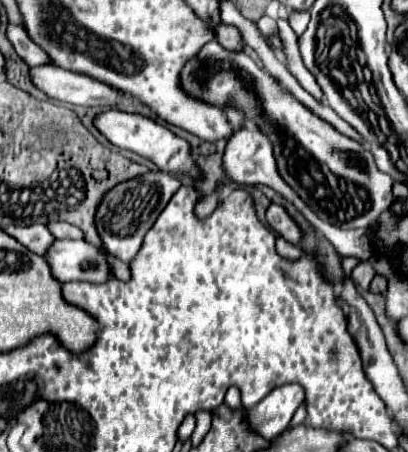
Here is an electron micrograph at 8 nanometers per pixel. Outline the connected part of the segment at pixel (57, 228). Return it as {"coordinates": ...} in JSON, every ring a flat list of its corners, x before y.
{"coordinates":[[48,222,46,228,48,228,50,234,54,234,54,238,58,238,58,240,64,240,64,238,72,238,72,240,82,238,82,230,76,228,76,226,72,226,72,224,68,224,68,222]]}

